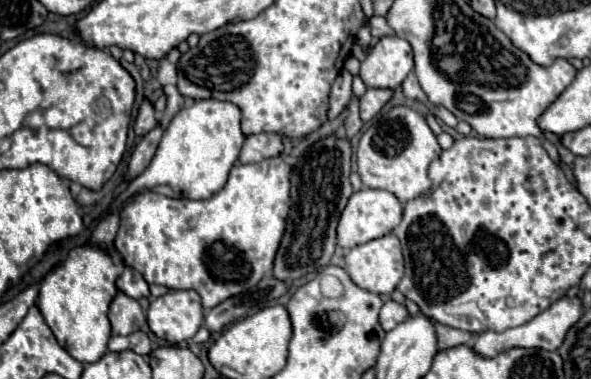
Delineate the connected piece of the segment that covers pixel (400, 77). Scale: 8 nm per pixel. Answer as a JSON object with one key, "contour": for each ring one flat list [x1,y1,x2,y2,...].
{"contour":[[382,37,360,69,366,87,396,89,414,69,414,53,406,39]]}

